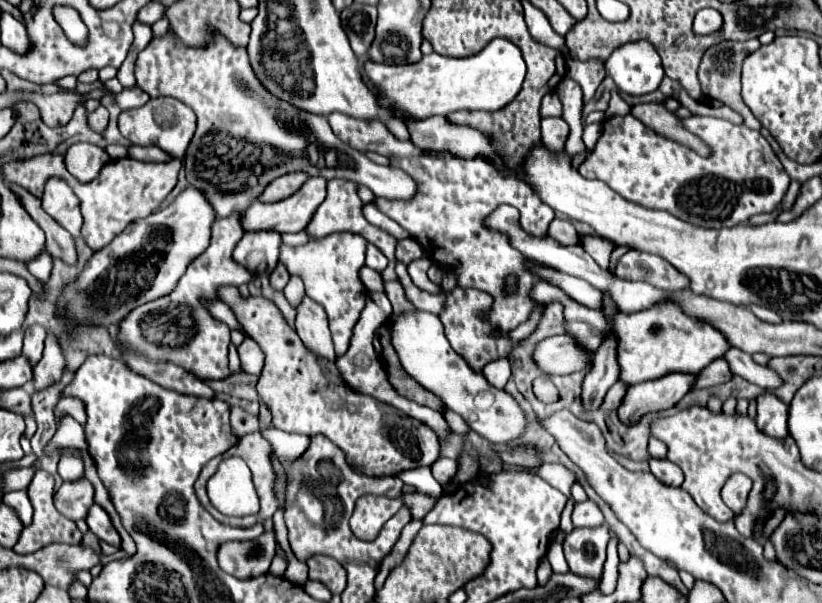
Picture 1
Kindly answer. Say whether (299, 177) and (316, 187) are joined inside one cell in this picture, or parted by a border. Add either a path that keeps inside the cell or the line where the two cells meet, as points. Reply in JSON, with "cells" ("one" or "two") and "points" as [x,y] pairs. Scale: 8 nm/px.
{"cells":"two","points":[[258,199],[263,203],[276,203],[280,202],[280,200],[285,200],[298,192],[308,181],[309,177]]}

